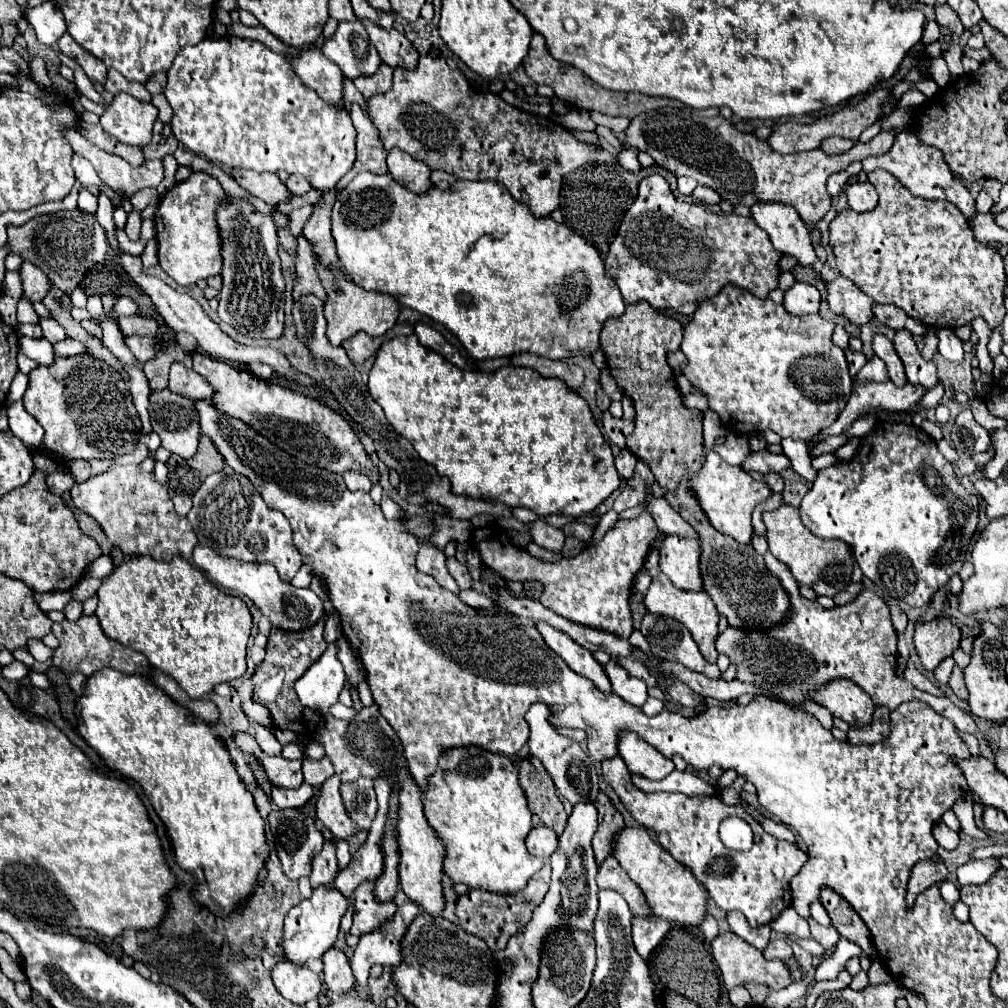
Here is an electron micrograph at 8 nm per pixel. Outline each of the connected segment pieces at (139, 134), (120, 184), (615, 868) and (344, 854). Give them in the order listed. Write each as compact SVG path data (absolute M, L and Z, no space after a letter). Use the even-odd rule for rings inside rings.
M118 94L100 118L100 126L122 144L144 146L152 138L152 124L156 118L158 108L152 102L140 102L134 96Z
M62 128L64 138L72 144L72 150L86 160L90 160L98 176L116 192L132 198L140 188L156 188L164 178L162 160L145 161L142 166L130 166L124 158L106 154L100 148L92 146L78 131Z
M608 856L598 870L598 888L610 888L610 890L618 890L634 916L652 916L652 910L648 908L640 888L628 878L628 874L622 870L622 866L618 864L618 860L614 856Z
M338 840L338 870L344 870L344 866L348 866L350 862L350 852L348 852L348 844L346 840Z

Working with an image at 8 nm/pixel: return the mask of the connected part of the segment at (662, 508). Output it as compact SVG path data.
M648 488L648 512L652 512L656 526L662 534L666 536L684 536L684 538L692 538L698 540L696 532L692 532L692 528L680 518L680 514L676 510L672 510L672 506L664 500L664 498L652 498L650 496L650 488Z

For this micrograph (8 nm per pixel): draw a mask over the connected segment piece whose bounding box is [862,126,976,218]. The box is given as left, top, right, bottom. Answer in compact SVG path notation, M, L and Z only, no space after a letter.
M908 126L906 130L902 130L896 136L894 146L890 148L890 152L886 152L884 156L870 156L862 162L864 172L872 172L876 168L882 168L890 174L894 174L906 188L910 188L910 192L914 196L920 198L930 198L930 200L948 200L952 202L966 218L974 218L976 216L976 204L972 194L968 192L968 188L956 180L956 176L952 176L952 170L948 168L948 164L944 164L942 152L938 148L932 148L928 144L920 144L920 138L916 138L916 128Z

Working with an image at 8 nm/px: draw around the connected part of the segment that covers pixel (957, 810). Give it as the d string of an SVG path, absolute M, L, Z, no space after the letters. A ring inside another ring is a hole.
M960 798L954 806L952 806L952 812L956 814L956 818L960 820L962 824L962 830L972 836L972 838L986 838L986 834L976 826L974 822L974 812L972 812L972 802L968 798Z

